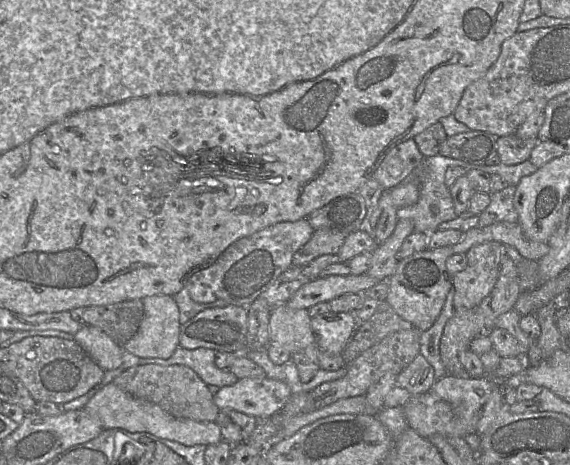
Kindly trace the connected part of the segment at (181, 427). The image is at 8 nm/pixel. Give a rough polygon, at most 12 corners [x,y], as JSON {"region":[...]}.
{"region":[[113,382],[84,410],[103,430],[185,446],[223,440],[216,422],[176,418]]}

